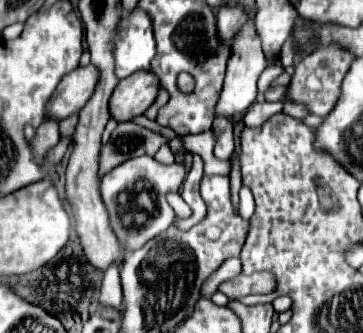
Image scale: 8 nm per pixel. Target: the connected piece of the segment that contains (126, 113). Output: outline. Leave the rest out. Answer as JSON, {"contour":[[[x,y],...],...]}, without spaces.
{"contour":[[[135,72],[123,78],[109,100],[109,114],[115,122],[127,122],[143,114],[155,100],[159,80],[151,72]]]}

